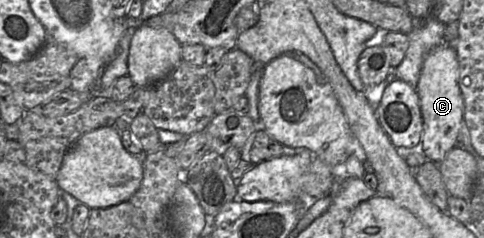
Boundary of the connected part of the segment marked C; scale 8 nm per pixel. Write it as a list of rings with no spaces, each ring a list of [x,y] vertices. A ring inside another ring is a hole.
[[[445,44],[432,49],[425,57],[416,86],[423,118],[420,150],[428,161],[440,163],[456,146],[464,119],[464,100],[458,83],[459,64],[456,50]]]

